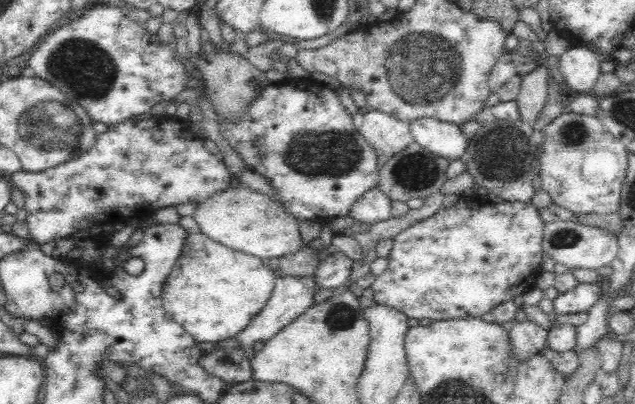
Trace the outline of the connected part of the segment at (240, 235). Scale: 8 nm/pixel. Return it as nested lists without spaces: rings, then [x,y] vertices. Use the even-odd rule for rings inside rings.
[[[241,184],[229,186],[206,198],[195,208],[193,218],[200,232],[208,238],[258,258],[280,258],[296,253],[304,246],[298,231],[300,221],[295,216],[274,199]]]

